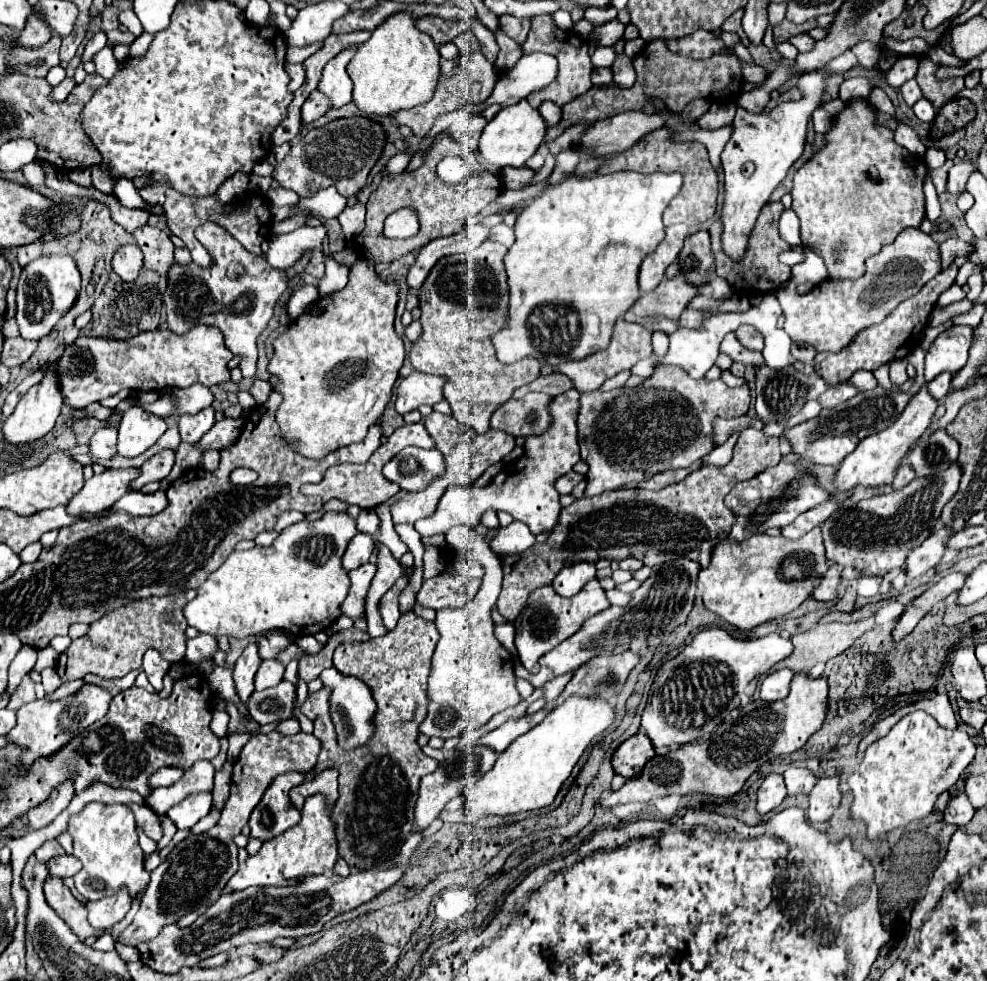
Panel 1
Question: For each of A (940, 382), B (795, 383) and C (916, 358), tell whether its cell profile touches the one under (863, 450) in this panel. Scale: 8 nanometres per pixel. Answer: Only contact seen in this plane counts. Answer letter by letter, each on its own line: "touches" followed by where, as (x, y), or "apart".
A: touches (931, 394)
B: apart
C: touches (919, 390)

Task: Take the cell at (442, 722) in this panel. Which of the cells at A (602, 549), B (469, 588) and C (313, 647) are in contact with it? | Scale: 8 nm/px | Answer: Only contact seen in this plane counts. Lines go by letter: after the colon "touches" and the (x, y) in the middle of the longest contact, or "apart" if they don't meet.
A: touches (502, 579)
B: touches (456, 607)
C: apart

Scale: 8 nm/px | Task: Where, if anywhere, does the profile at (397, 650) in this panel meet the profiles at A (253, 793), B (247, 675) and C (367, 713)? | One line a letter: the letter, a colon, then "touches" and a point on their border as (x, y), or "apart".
A: touches (319, 750)
B: apart
C: touches (330, 715)

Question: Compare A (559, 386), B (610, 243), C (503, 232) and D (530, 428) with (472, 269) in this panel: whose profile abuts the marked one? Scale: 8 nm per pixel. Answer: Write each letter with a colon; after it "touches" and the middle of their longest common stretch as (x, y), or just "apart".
A: touches (524, 385)
B: touches (506, 321)
C: touches (502, 244)
D: touches (495, 410)

